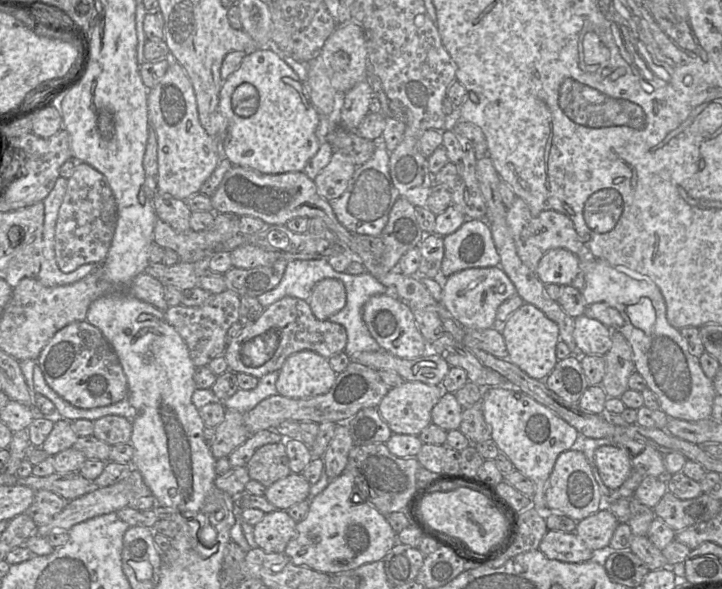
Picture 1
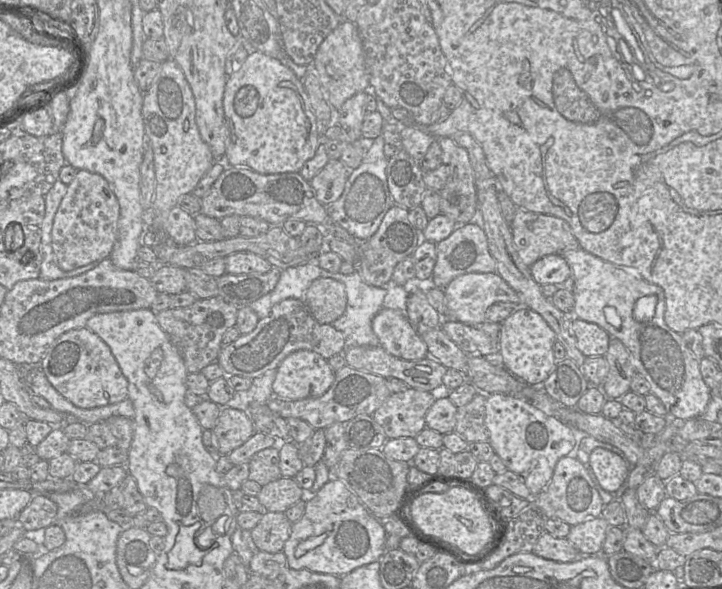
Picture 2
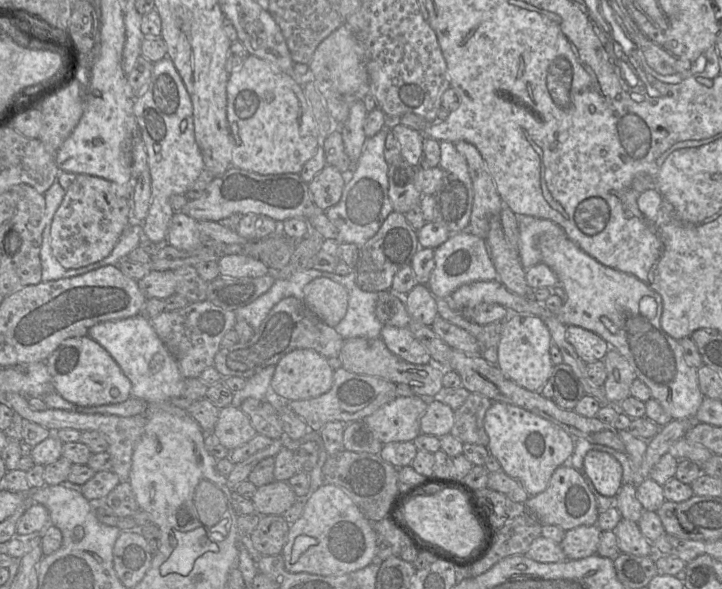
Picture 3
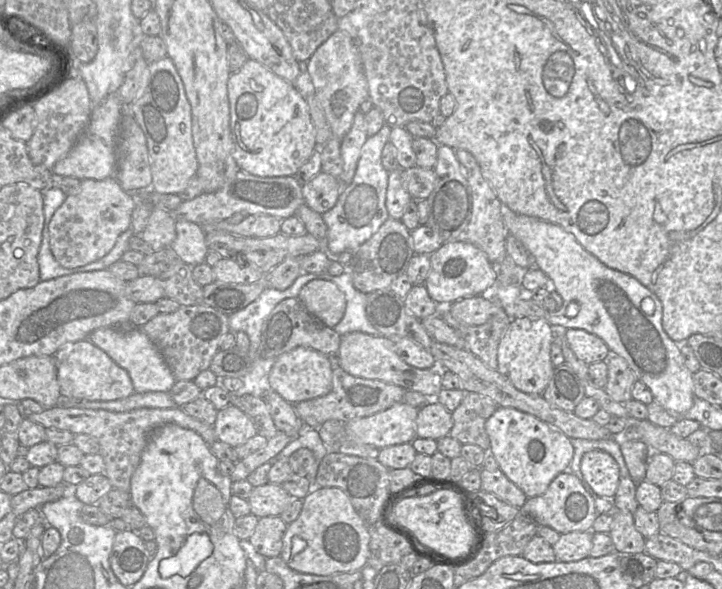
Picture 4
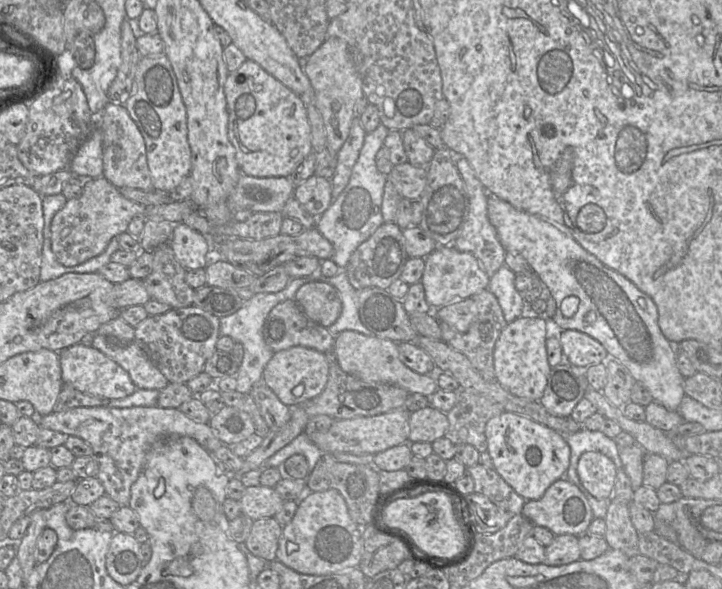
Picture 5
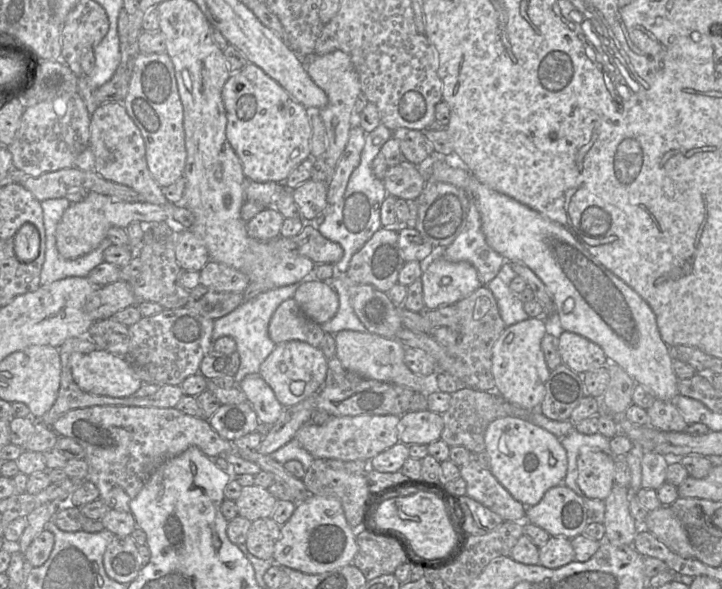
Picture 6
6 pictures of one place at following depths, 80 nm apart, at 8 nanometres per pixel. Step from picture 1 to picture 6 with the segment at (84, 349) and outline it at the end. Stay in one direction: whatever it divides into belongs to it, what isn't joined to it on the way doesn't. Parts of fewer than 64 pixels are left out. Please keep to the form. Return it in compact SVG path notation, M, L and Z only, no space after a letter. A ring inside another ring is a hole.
M104 350L73 353L70 366L76 384L90 394L124 398L133 396L143 385L125 357Z

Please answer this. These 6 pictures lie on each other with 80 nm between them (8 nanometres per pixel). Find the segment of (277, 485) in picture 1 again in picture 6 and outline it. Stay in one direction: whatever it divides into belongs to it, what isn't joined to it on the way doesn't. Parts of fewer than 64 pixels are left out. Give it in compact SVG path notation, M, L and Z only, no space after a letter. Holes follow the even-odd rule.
M254 484L242 487L235 503L238 515L253 522L259 518L271 517L277 499L267 488Z

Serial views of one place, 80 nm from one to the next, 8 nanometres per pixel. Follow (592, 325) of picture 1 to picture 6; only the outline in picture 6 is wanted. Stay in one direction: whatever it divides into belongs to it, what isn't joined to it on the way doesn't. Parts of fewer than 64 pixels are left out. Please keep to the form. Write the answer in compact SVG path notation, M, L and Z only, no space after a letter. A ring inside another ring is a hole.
M558 331L558 341L562 363L579 375L602 366L607 367L607 357L602 348L585 337Z

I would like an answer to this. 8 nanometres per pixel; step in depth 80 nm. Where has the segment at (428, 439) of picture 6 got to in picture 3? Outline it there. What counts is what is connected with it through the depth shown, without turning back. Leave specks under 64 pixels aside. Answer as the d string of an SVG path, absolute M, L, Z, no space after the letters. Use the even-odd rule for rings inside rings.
M433 397L424 398L427 399L428 405L420 421L421 433L438 438L450 433L454 425L454 410Z

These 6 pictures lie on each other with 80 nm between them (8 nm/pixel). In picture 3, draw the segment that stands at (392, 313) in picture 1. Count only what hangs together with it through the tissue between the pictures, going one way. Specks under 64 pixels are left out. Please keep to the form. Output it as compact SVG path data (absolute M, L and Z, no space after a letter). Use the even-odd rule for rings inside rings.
M383 325L380 337L392 353L406 362L412 364L431 362L427 349L407 329Z

